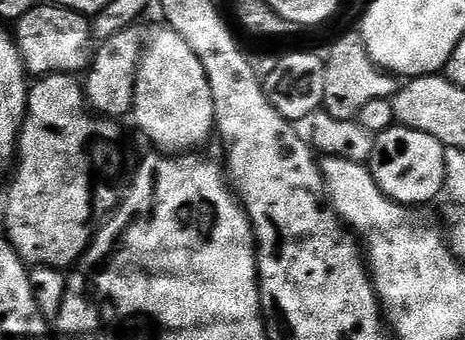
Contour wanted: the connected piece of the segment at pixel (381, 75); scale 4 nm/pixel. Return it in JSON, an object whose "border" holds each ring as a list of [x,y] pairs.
{"border":[[[361,32],[346,33],[327,53],[324,53],[324,99],[322,109],[332,119],[352,121],[358,118],[361,109],[375,99],[393,99],[400,88],[400,81],[395,74],[380,68],[368,55],[362,42]]]}

